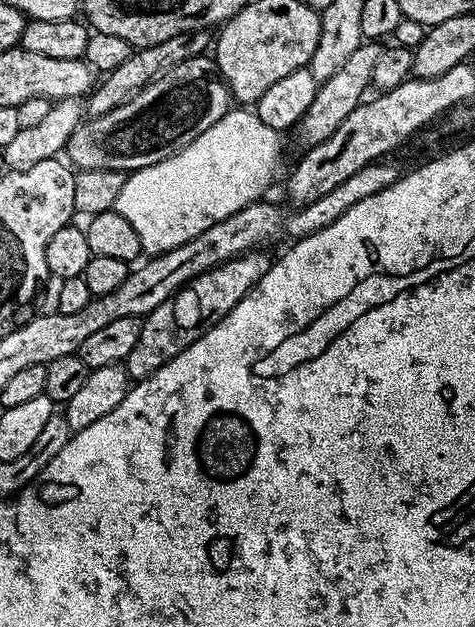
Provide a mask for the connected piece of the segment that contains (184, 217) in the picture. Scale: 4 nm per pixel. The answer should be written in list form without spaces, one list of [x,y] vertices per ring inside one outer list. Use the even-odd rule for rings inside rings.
[[[231,109],[226,112],[216,125],[204,129],[188,146],[182,147],[175,155],[170,155],[151,167],[133,172],[127,178],[120,197],[114,203],[114,210],[119,211],[136,229],[140,245],[147,256],[160,255],[173,247],[184,245],[192,237],[204,233],[208,225],[224,221],[232,213],[244,209],[249,203],[259,202],[262,195],[274,183],[278,175],[278,166],[282,163],[282,143],[279,132],[256,128],[256,115],[250,109]]]

